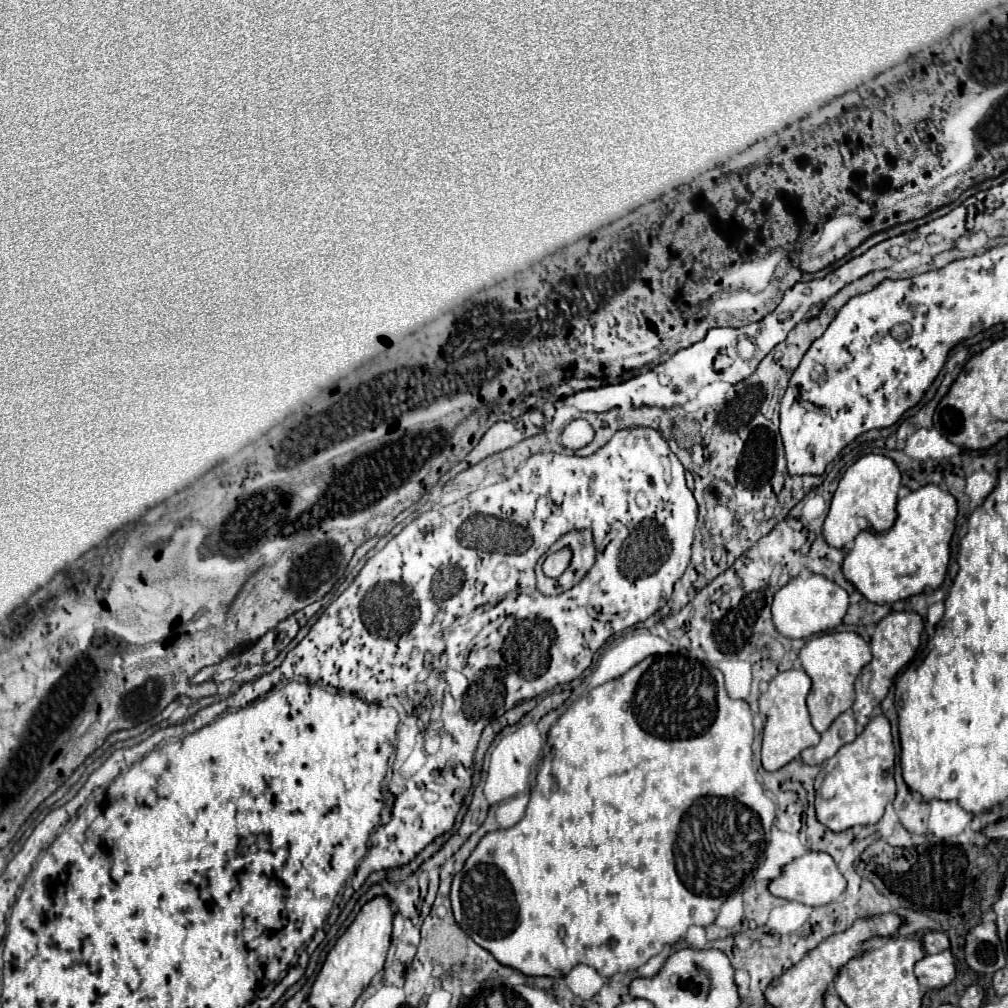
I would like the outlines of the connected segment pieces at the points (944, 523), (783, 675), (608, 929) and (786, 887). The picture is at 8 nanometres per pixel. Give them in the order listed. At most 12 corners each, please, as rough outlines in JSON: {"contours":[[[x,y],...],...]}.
{"contours":[[[935,484],[861,532],[845,578],[875,604],[945,580],[957,502]],[[805,670],[779,672],[759,710],[763,768],[775,772],[819,744]],[[721,670],[551,726],[451,884],[501,964],[605,978],[711,924],[775,818]],[[807,850],[769,882],[773,896],[823,906],[845,892],[827,852]]]}

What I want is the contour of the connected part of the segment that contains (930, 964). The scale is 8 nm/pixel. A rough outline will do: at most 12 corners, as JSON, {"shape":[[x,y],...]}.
{"shape":[[949,950],[925,954],[915,976],[925,990],[941,988],[955,978]]}

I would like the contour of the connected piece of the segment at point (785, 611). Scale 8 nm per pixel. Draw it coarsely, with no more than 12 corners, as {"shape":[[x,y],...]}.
{"shape":[[819,574],[775,592],[775,628],[809,638],[841,624],[847,592]]}

